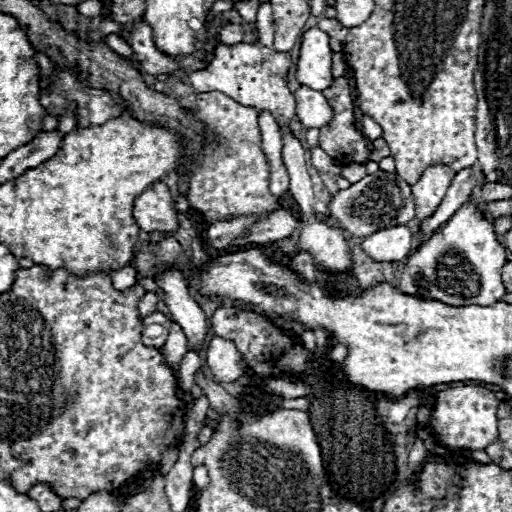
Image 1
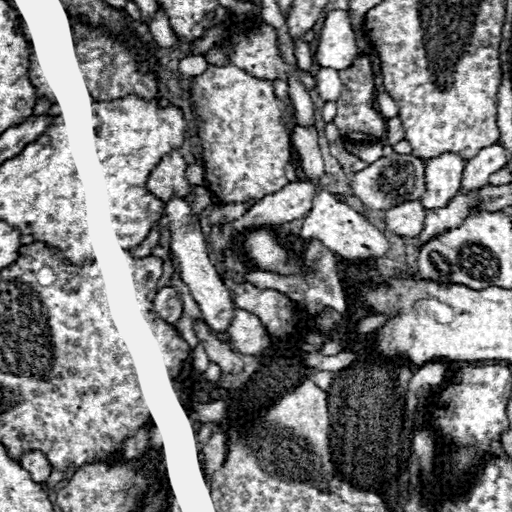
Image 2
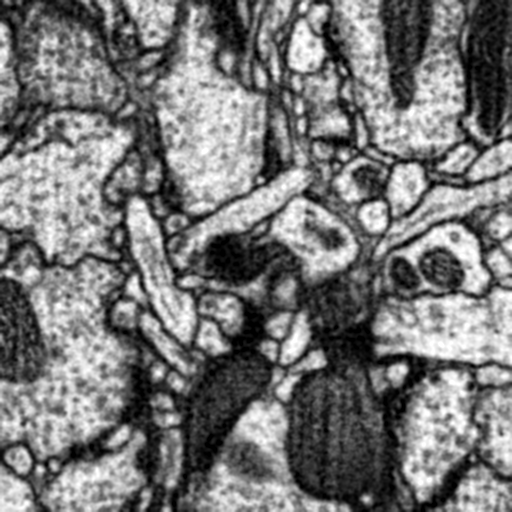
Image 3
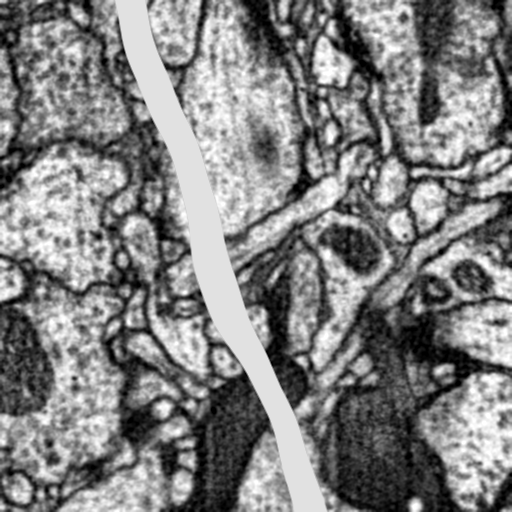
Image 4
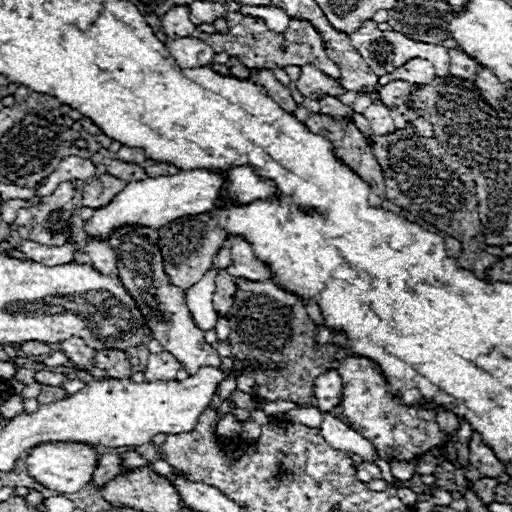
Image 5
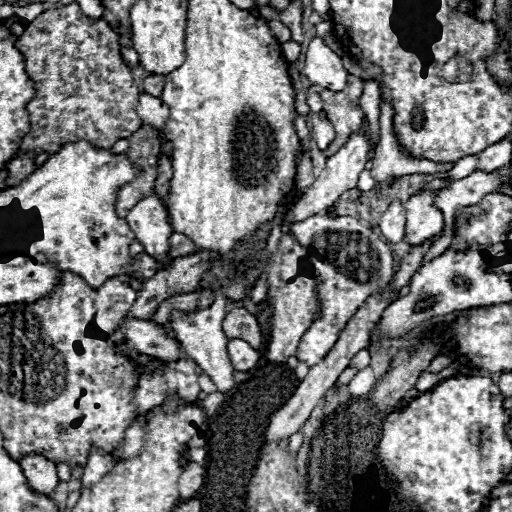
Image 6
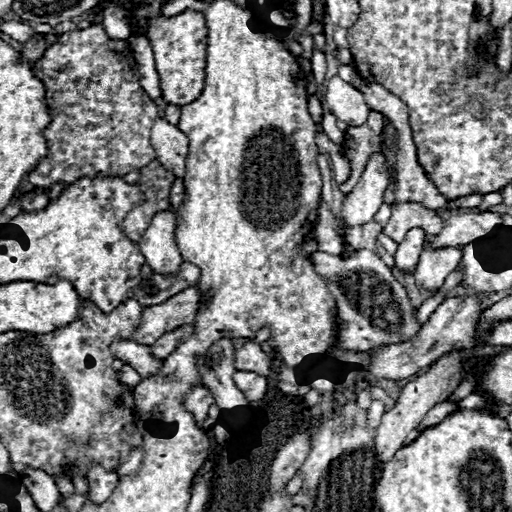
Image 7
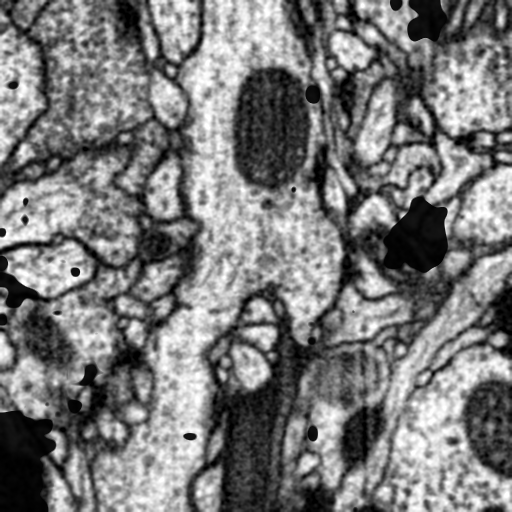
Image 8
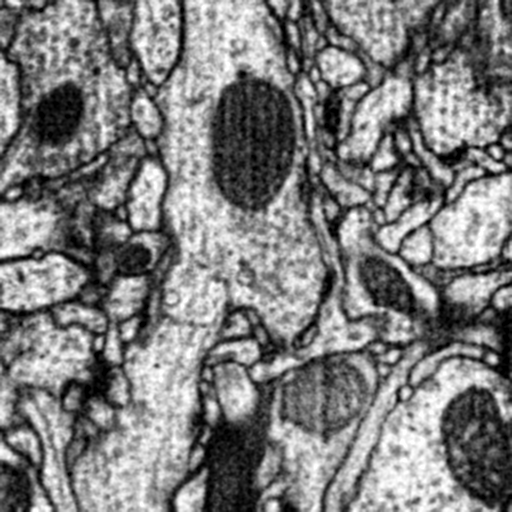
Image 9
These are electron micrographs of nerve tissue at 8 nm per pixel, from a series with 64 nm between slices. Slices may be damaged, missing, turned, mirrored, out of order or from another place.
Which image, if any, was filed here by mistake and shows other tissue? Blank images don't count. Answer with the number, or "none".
5

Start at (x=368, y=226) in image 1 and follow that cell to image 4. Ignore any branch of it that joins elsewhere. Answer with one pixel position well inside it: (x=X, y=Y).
(x=392, y=187)

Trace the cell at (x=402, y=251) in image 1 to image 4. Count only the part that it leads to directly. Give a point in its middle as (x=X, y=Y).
(x=400, y=225)

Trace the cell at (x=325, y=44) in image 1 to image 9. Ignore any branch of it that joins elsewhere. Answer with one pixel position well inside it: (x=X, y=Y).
(x=342, y=70)

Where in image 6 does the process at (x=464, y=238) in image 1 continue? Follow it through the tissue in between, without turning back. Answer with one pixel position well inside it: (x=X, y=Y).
(x=456, y=282)

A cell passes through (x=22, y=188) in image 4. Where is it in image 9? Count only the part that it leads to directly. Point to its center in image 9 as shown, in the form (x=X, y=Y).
(x=60, y=222)

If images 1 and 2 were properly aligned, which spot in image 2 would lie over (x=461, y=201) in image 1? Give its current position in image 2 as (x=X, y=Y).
(x=477, y=184)

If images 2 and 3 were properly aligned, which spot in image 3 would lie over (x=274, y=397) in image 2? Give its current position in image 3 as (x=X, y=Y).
(x=234, y=403)

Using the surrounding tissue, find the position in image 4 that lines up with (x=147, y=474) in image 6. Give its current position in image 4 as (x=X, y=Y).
(x=133, y=479)

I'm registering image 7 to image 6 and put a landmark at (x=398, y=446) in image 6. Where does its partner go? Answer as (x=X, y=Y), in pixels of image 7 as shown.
(x=403, y=483)

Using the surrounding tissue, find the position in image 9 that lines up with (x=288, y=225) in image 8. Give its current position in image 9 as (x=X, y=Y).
(x=269, y=242)

